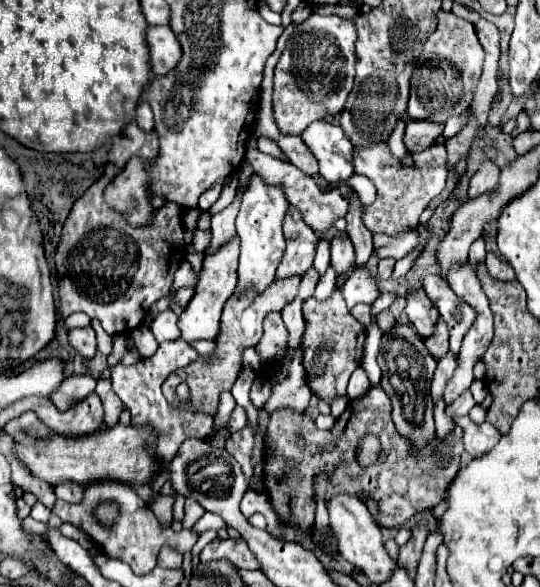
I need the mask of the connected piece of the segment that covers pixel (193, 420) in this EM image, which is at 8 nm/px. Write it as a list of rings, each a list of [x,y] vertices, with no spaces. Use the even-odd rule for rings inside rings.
[[[168,340],[164,344],[158,346],[156,354],[134,364],[134,366],[122,366],[116,364],[110,368],[112,372],[112,390],[116,392],[116,396],[122,400],[122,404],[130,410],[132,414],[132,426],[148,426],[154,432],[154,442],[150,444],[150,448],[160,454],[164,460],[172,460],[180,448],[180,444],[188,438],[198,438],[198,440],[206,440],[212,436],[214,432],[214,420],[212,416],[206,414],[192,414],[188,410],[174,410],[168,406],[166,398],[162,396],[162,382],[168,378],[168,374],[172,374],[174,370],[192,364],[194,360],[198,360],[198,352],[184,340]]]

